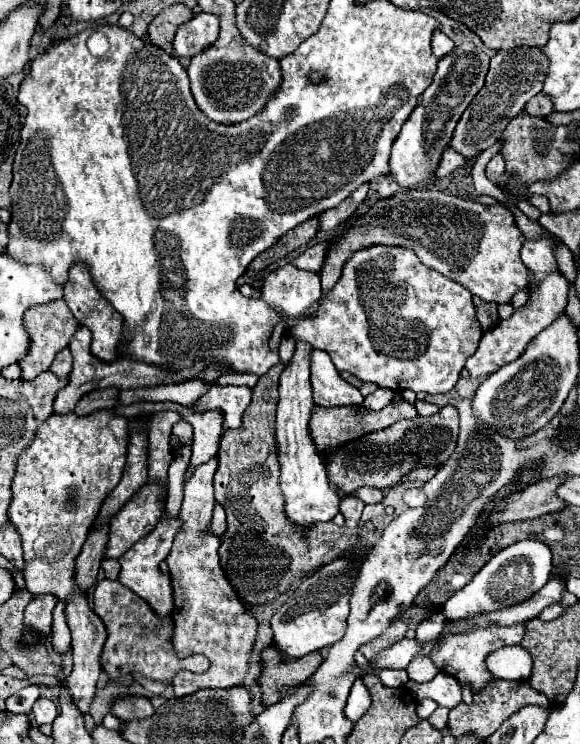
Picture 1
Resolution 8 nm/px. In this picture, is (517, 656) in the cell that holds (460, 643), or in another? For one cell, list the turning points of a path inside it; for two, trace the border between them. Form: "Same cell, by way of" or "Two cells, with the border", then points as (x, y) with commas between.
Two cells, with the border (497, 679), (488, 670), (488, 667), (486, 666), (486, 658), (492, 652), (505, 648), (506, 646), (521, 645)

